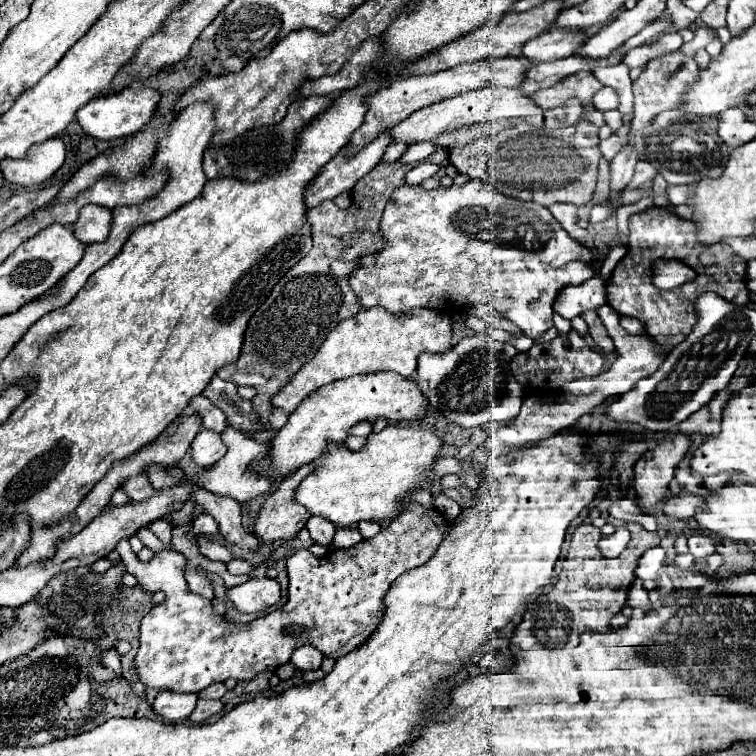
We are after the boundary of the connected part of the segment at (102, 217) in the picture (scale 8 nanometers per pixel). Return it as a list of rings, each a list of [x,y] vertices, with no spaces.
[[[88,205],[80,209],[76,223],[72,225],[74,235],[82,243],[102,243],[108,237],[112,223],[112,213],[100,205]]]

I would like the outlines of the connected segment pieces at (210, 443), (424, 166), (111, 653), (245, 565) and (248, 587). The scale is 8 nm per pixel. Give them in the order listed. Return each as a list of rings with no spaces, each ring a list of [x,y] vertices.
[[[202,429],[192,441],[192,459],[196,465],[212,465],[226,453],[226,447],[214,431]]]
[[[422,161],[422,163],[416,165],[412,171],[408,171],[408,175],[406,175],[406,183],[408,183],[408,185],[420,185],[424,179],[434,177],[434,173],[436,173],[438,169],[440,169],[440,165]]]
[[[115,649],[103,651],[101,653],[101,661],[106,667],[112,669],[118,677],[121,676],[120,654]]]
[[[232,559],[232,561],[226,565],[226,569],[228,569],[228,573],[232,573],[232,575],[246,575],[246,573],[252,571],[252,565],[250,565],[248,561],[244,561],[244,559]]]
[[[270,577],[250,579],[242,585],[228,589],[226,595],[240,613],[256,613],[278,603],[280,583]]]

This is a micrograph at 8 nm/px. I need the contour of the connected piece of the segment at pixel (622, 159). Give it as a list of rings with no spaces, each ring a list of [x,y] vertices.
[[[624,147],[614,157],[610,163],[610,191],[612,191],[612,195],[622,193],[628,183],[632,181],[636,163],[638,163],[638,156],[632,147]]]

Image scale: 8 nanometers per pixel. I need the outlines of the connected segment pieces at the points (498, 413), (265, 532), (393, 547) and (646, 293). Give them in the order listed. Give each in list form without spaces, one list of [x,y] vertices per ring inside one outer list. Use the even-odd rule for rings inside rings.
[[[486,335],[464,337],[444,353],[420,355],[416,381],[430,405],[462,427],[482,427],[490,419],[510,421],[524,397],[524,387],[514,379],[506,355]]]
[[[314,463],[300,467],[292,475],[284,477],[278,489],[266,497],[264,507],[260,509],[260,515],[254,523],[254,533],[260,539],[264,541],[292,539],[308,523],[310,513],[294,501],[294,489],[306,475],[314,471],[314,467],[316,467]]]
[[[404,501],[404,507],[396,519],[388,521],[390,525],[384,525],[382,531],[370,539],[362,539],[358,545],[348,549],[334,549],[326,553],[324,557],[314,557],[310,551],[300,549],[296,551],[288,561],[288,601],[268,613],[266,617],[260,617],[248,625],[242,623],[230,623],[218,613],[214,613],[212,603],[200,595],[194,595],[188,589],[188,583],[184,579],[184,565],[186,557],[182,553],[176,553],[172,549],[164,549],[156,553],[148,563],[142,563],[136,553],[130,549],[128,539],[122,539],[116,547],[116,551],[122,557],[122,563],[128,573],[132,573],[138,579],[138,585],[146,591],[162,591],[166,595],[164,603],[154,605],[152,611],[142,619],[140,625],[140,647],[136,653],[136,673],[140,681],[146,687],[158,689],[158,691],[176,691],[176,693],[200,693],[210,683],[222,683],[228,677],[236,681],[246,681],[256,677],[258,673],[266,669],[276,669],[284,663],[288,663],[294,649],[302,645],[316,647],[324,657],[340,659],[342,655],[354,651],[362,643],[368,641],[372,631],[376,631],[378,621],[378,609],[382,611],[384,595],[390,589],[390,583],[394,577],[402,575],[404,569],[414,569],[426,563],[432,553],[436,553],[440,541],[450,531],[450,521],[438,513],[436,509],[426,509],[414,501]]]
[[[650,207],[642,213],[632,215],[628,227],[630,247],[608,279],[606,299],[618,315],[636,317],[644,325],[644,331],[650,339],[664,343],[664,347],[668,349],[676,347],[692,331],[692,325],[696,323],[694,301],[706,291],[714,291],[736,305],[750,303],[750,291],[746,287],[746,261],[738,257],[728,243],[700,247],[696,243],[696,225],[688,219],[670,213],[664,207]],[[660,257],[684,261],[698,273],[698,277],[670,291],[656,289],[652,285],[652,261]]]

